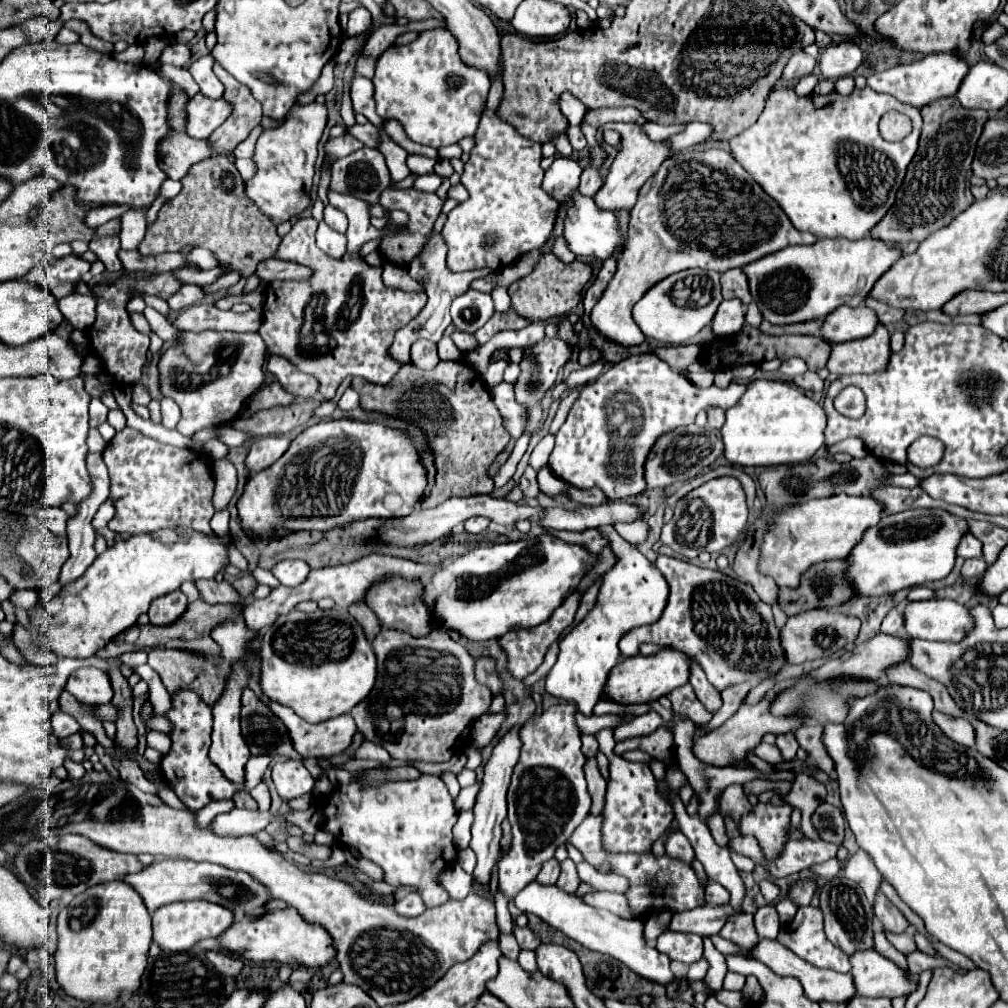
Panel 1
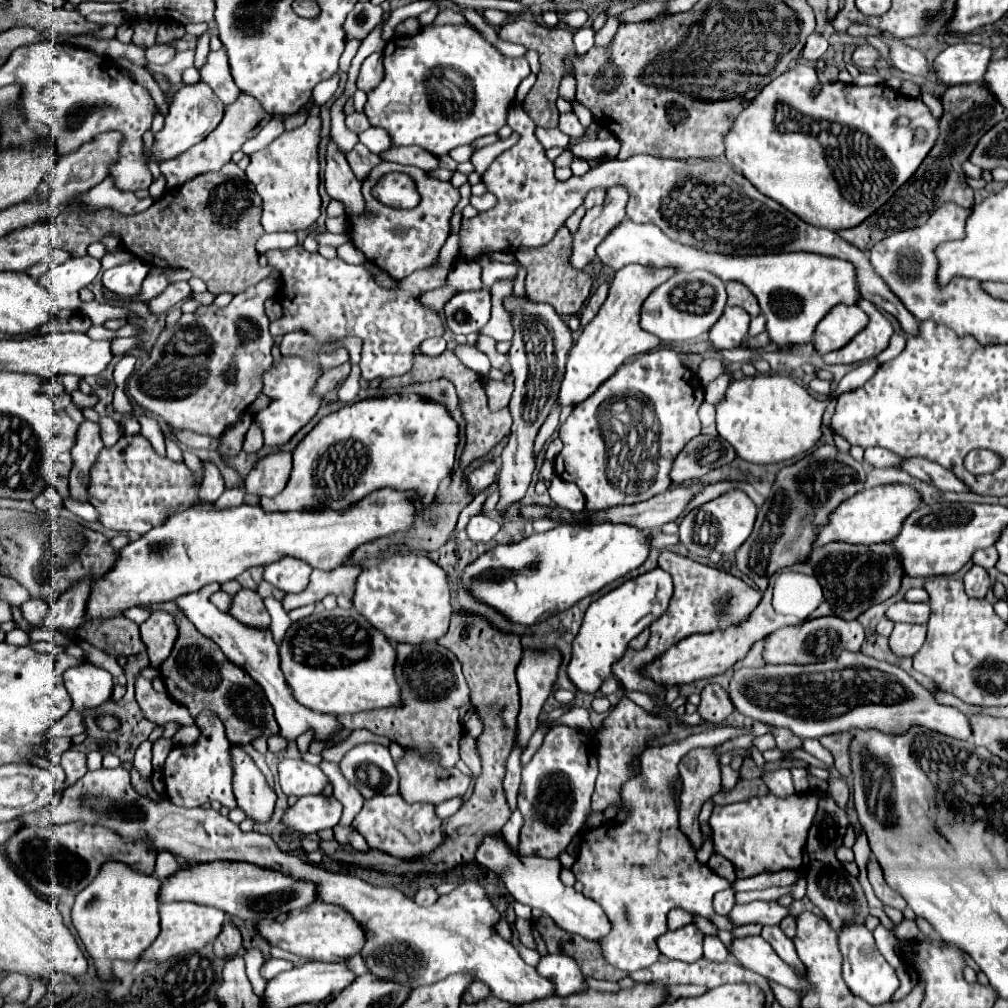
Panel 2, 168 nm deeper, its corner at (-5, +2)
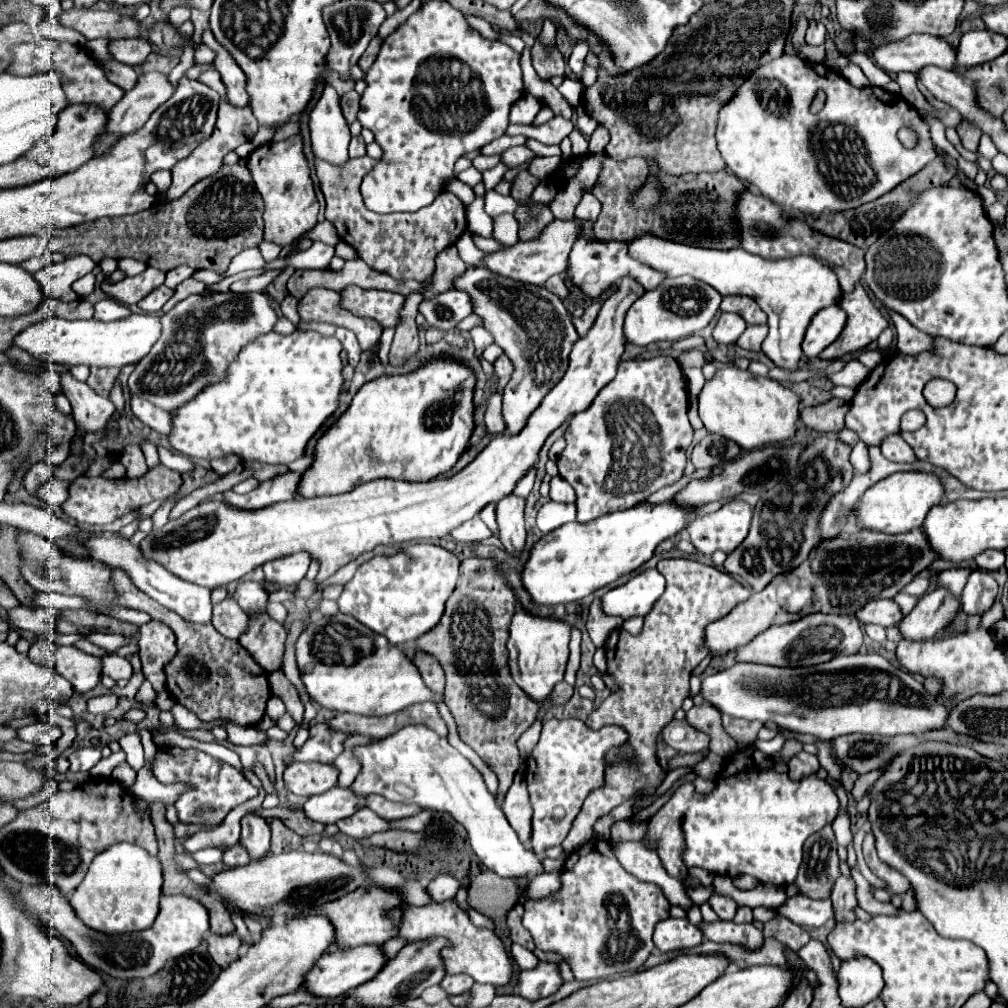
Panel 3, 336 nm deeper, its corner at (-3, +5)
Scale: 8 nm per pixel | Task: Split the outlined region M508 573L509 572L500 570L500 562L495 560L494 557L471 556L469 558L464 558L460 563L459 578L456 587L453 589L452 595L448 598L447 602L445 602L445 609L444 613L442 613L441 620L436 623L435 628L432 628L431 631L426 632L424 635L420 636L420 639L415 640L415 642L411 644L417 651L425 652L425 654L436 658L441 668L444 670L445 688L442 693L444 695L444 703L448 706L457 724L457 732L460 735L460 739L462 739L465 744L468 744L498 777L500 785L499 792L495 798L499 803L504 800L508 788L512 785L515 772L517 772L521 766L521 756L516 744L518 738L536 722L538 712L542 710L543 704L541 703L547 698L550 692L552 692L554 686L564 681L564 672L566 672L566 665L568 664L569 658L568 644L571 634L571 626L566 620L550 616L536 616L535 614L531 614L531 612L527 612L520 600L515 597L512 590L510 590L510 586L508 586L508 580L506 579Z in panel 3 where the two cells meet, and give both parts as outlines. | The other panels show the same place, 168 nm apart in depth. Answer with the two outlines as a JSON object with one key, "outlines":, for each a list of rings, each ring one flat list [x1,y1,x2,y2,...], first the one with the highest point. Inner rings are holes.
{"outlines":[[[471,556,464,558,459,567,459,578,452,595,445,602,444,613,436,627,415,640,412,647,425,652,438,660,445,672,444,703,448,706,460,739,468,744,480,759,495,772,500,782,499,792,495,796,501,803,508,788,512,785,515,772,521,766,521,756,517,741,537,720,538,712,542,710,541,702,531,699,520,689,511,676,508,666,509,653,507,640,509,629,515,612,515,595,508,586,506,577,509,572,500,570,500,562,494,557]],[[515,597,515,612,509,629,508,666,514,682,536,702,543,702,554,686,564,681,568,664,571,626,566,620,550,616,536,616,527,612]]]}

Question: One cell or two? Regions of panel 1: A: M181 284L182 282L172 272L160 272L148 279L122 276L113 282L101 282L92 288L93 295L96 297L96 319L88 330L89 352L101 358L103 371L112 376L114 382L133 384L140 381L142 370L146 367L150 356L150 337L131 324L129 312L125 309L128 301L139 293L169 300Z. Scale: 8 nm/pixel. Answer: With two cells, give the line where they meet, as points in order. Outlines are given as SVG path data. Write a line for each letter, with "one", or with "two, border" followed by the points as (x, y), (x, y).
A: one

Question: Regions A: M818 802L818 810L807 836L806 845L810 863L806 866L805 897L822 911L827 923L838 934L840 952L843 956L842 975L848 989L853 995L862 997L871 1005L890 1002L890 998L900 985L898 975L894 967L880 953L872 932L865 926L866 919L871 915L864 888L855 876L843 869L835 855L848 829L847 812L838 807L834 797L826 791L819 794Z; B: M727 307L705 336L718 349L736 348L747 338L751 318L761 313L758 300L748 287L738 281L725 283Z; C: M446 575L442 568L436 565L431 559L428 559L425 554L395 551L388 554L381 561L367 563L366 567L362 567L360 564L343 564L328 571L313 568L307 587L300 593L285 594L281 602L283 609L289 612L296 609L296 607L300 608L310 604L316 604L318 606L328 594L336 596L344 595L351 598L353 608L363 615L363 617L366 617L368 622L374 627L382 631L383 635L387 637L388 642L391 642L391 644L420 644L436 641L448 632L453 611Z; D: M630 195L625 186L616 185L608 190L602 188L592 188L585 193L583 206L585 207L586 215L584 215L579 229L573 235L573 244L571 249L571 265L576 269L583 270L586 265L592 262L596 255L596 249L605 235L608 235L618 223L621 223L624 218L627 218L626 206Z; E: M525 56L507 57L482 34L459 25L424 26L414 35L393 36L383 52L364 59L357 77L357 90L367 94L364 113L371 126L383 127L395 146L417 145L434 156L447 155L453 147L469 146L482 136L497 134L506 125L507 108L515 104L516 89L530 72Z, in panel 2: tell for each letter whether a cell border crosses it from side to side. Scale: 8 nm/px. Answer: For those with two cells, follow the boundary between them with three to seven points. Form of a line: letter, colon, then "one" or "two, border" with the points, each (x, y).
A: two, border (864, 926), (847, 924), (837, 932)
B: two, border (727, 306), (741, 306), (751, 317)
C: two, border (365, 567), (357, 576), (353, 595), (350, 597)
D: two, border (605, 190), (603, 201), (586, 209)
E: two, border (382, 53), (383, 77), (367, 94)

